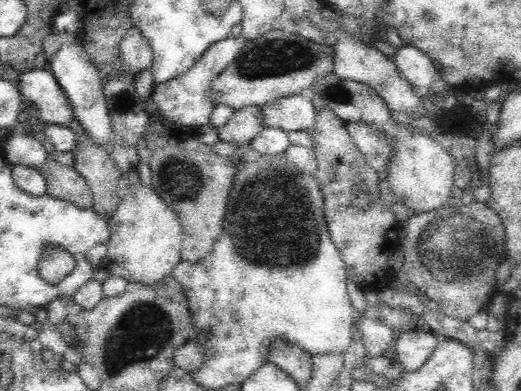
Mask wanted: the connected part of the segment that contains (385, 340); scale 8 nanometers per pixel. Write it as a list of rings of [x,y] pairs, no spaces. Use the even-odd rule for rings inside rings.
[[[362,318],[358,328],[369,357],[391,356],[395,329],[369,318]]]

